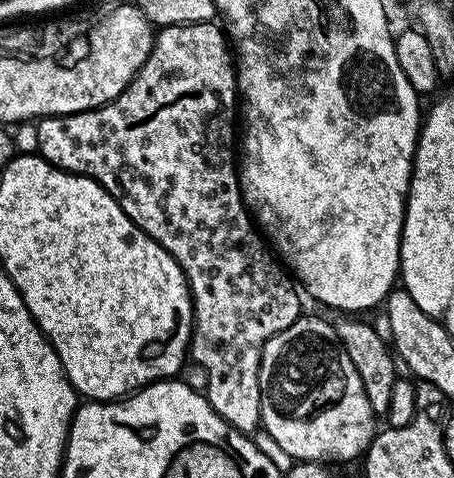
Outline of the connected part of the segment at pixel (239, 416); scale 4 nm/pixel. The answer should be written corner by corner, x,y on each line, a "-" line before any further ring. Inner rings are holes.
218,22
182,23
164,27
156,34
155,44
133,81
120,95
103,107
92,111
78,111
72,115
48,115
38,120
39,147
38,154
58,167
60,171
69,171
76,175
85,175
96,179
121,205
121,209
131,218
150,239
157,241
179,263
187,285
191,288
191,310
193,326
191,328
191,345
189,359
203,370
207,378
205,394
209,405
231,427
244,433
251,433
260,426
261,389
259,388
259,366
263,356
263,346
277,333
289,329
301,318
299,295
295,292
296,284
288,268
277,258
276,252
265,242
264,236
257,230
250,211
243,205
243,195
239,191
239,172
237,170
237,135
235,139
235,115
237,119
237,67
233,62
233,51
229,46
228,36

